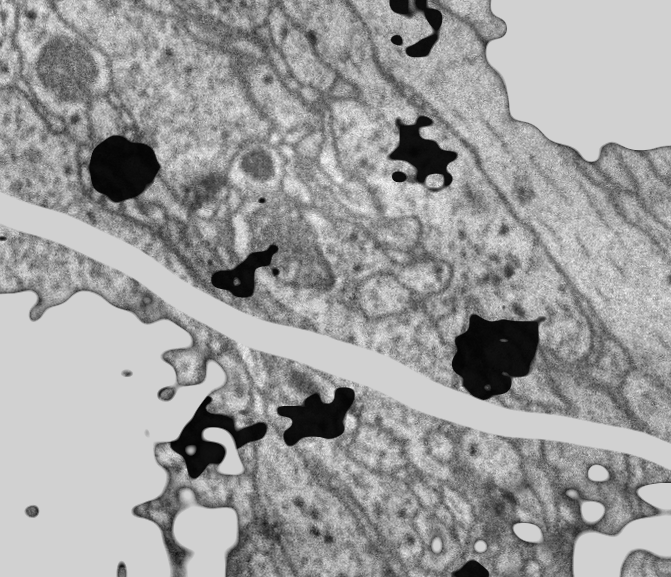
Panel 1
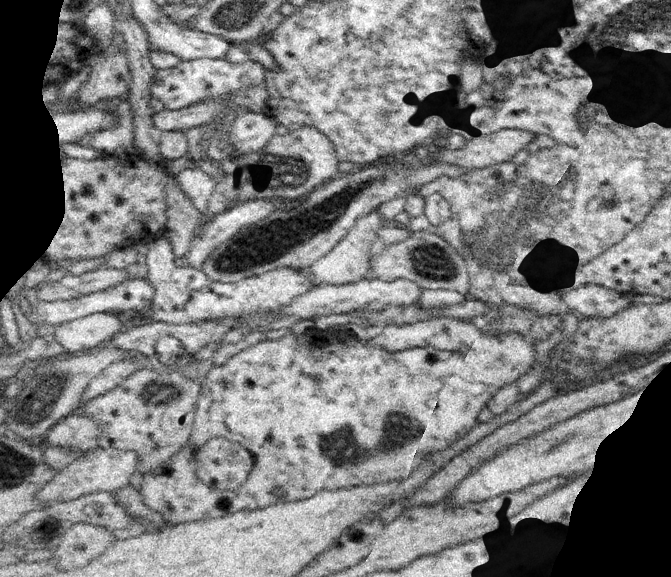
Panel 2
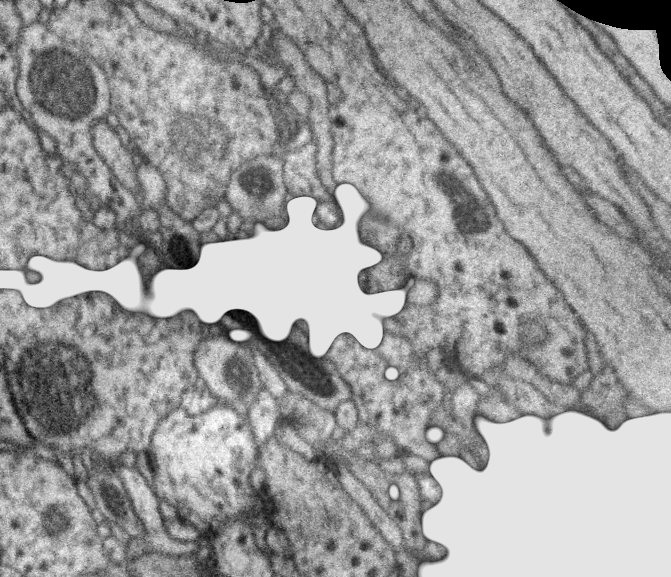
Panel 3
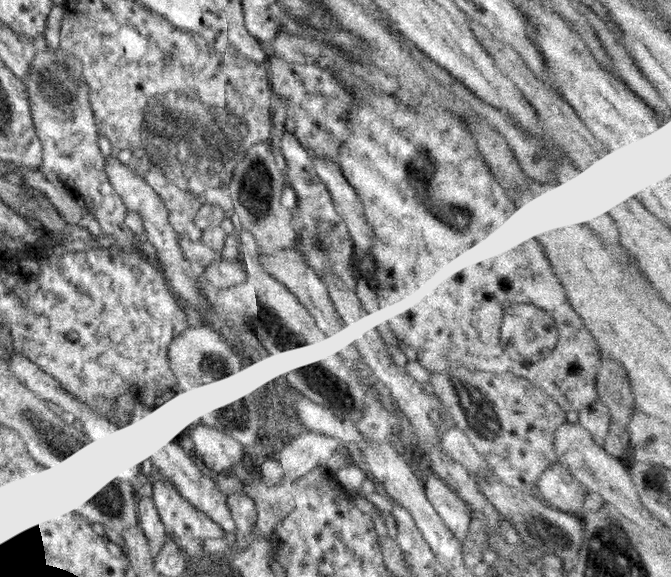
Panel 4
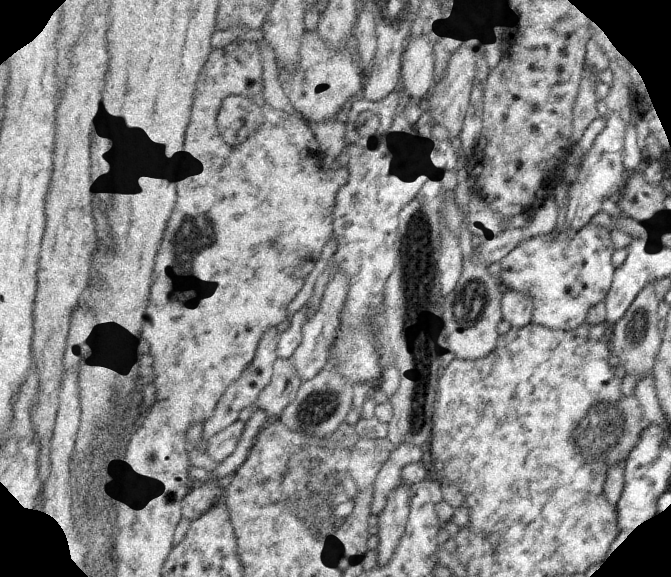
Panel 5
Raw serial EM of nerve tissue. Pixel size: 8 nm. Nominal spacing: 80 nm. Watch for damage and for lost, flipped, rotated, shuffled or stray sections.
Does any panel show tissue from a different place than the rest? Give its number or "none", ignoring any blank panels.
none

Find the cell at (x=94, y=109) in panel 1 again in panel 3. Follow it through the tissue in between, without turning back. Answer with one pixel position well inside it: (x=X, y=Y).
(x=107, y=142)

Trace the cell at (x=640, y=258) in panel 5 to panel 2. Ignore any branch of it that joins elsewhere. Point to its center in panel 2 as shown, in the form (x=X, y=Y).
(x=165, y=35)

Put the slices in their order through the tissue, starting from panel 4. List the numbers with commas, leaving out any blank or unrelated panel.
4, 2, 5, 3, 1

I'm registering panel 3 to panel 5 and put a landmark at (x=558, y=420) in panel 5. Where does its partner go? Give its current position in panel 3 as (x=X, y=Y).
(x=88, y=363)

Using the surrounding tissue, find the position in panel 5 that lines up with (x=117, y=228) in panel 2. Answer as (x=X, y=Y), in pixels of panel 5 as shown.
(x=499, y=135)

